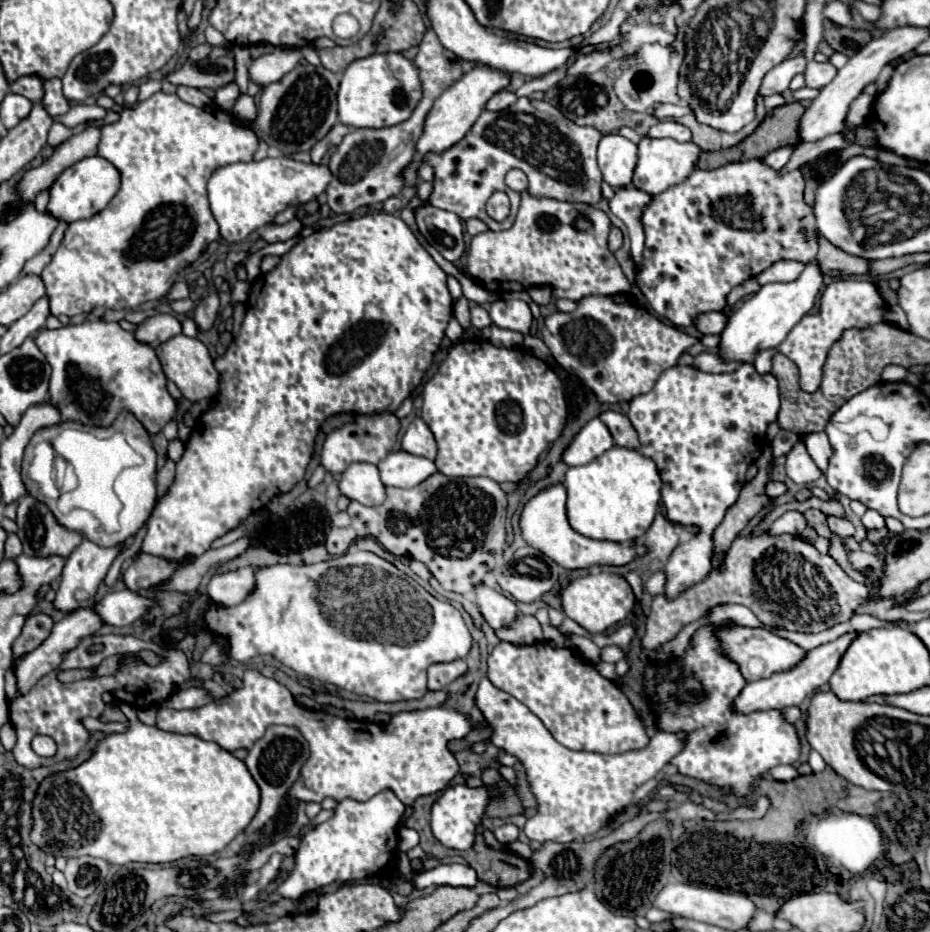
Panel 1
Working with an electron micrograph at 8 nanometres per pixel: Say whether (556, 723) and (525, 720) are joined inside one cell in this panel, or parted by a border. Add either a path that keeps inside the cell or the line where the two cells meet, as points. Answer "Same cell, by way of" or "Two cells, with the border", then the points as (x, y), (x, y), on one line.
Two cells, with the border (500, 690), (508, 692), (508, 694), (520, 700), (522, 704), (525, 704), (542, 720), (544, 726), (560, 744), (570, 748), (570, 750), (585, 751)

